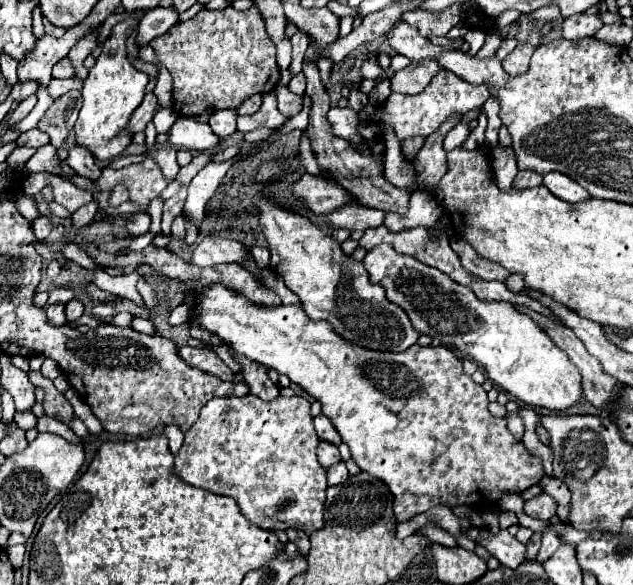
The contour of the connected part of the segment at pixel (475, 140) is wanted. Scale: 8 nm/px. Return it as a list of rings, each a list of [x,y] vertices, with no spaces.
[[[484,112],[478,116],[478,125],[471,131],[467,139],[463,142],[462,147],[466,150],[474,150],[484,144],[485,130],[487,127],[487,117]]]

